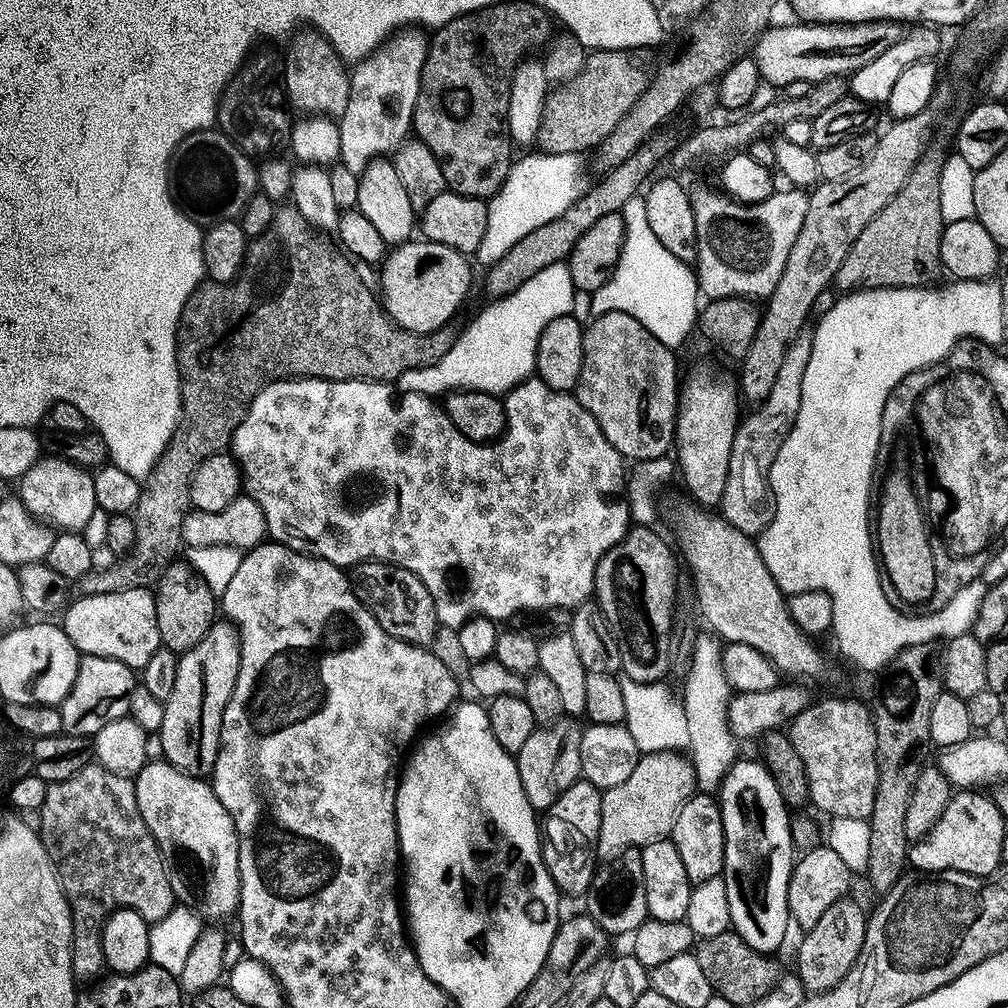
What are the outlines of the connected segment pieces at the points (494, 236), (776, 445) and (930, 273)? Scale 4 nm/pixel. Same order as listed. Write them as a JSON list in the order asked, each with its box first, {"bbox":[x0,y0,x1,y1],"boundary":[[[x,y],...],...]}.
[{"bbox":[474,150,586,266],"boundary":[[[539,150],[533,153],[533,156],[524,156],[521,160],[519,157],[513,163],[499,192],[487,201],[486,234],[482,234],[482,242],[478,242],[478,250],[474,254],[477,265],[489,266],[498,262],[526,234],[558,218],[568,207],[574,206],[585,191],[586,183],[580,173],[581,157],[577,153],[567,152],[557,156],[553,152]]]},{"bbox":[718,330,812,538],"boundary":[[[805,330],[794,338],[782,366],[774,377],[774,386],[770,394],[751,409],[752,413],[739,421],[730,450],[729,473],[726,474],[725,492],[721,496],[718,508],[724,519],[738,530],[753,538],[759,537],[770,526],[774,518],[776,500],[772,496],[770,470],[782,442],[790,434],[802,406],[802,374],[806,374],[806,362],[810,362],[812,332]]]},{"bbox":[834,147,946,293],"boundary":[[[929,147],[902,190],[854,238],[854,246],[850,246],[850,254],[846,254],[834,281],[841,293],[871,288],[927,288],[937,283],[935,280],[942,276],[940,243],[946,223],[940,205],[940,169],[945,159],[945,153]]]}]

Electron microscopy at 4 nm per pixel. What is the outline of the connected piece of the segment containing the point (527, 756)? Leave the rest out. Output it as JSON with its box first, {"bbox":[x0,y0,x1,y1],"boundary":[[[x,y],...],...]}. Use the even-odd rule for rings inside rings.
{"bbox":[514,718,583,810],"boundary":[[[561,718],[553,724],[537,726],[530,738],[526,739],[522,748],[514,753],[518,766],[518,778],[522,778],[522,790],[526,790],[526,798],[530,798],[530,806],[537,810],[546,810],[558,802],[563,794],[575,780],[581,779],[580,763],[582,754],[579,746],[582,742],[583,731],[581,721],[576,718]]]}

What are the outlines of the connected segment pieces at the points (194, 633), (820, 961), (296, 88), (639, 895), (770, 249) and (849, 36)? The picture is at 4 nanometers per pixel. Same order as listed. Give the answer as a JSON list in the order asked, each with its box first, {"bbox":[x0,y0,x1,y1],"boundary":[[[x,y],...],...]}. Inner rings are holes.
[{"bbox":[154,562,218,654],"boundary":[[[173,562],[156,581],[154,595],[160,642],[171,652],[183,654],[198,646],[198,642],[206,638],[206,630],[210,630],[210,626],[218,619],[217,593],[206,586],[206,582],[187,562]]]},{"bbox":[794,898,868,994],"boundary":[[[845,898],[826,906],[826,914],[822,914],[822,918],[818,918],[818,922],[803,933],[800,949],[796,952],[794,972],[809,993],[815,994],[825,988],[833,988],[835,984],[844,984],[844,975],[852,972],[868,925],[866,912],[860,909],[858,901],[852,899]]]},{"bbox":[283,30,349,118],"boundary":[[[300,30],[291,37],[288,57],[283,57],[284,94],[300,114],[338,118],[346,108],[349,73],[324,36],[315,30]]]},{"bbox":[586,848,649,937],"boundary":[[[624,848],[622,854],[601,863],[592,878],[592,886],[586,893],[587,900],[586,915],[592,918],[609,937],[636,933],[644,921],[649,919],[646,906],[646,877],[642,874],[640,849]]]},{"bbox":[690,187,808,302],"boundary":[[[693,187],[690,192],[696,235],[694,271],[699,295],[708,300],[743,296],[753,302],[763,301],[771,296],[778,278],[782,278],[782,266],[786,266],[790,246],[794,246],[794,238],[802,230],[808,192],[776,190],[762,202],[741,204],[713,188]]]},{"bbox":[750,20,906,90],"boundary":[[[871,20],[861,24],[795,23],[785,28],[766,29],[757,38],[756,49],[750,52],[765,85],[777,84],[778,89],[784,90],[788,83],[803,79],[813,85],[834,75],[849,77],[866,66],[866,62],[874,62],[878,54],[890,50],[906,31],[903,23],[894,20]]]}]

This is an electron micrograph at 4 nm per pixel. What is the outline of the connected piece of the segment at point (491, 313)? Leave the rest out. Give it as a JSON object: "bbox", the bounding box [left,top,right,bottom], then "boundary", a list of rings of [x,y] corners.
{"bbox":[399,262,577,398],"boundary":[[[561,262],[546,266],[544,270],[538,271],[538,274],[534,274],[528,281],[522,282],[509,296],[485,303],[485,308],[465,326],[464,332],[462,328],[456,337],[454,346],[450,346],[450,350],[446,350],[446,354],[442,354],[438,362],[430,366],[406,370],[406,374],[402,374],[399,378],[399,387],[406,392],[420,392],[429,398],[440,398],[457,390],[507,394],[515,384],[521,384],[535,373],[538,338],[542,330],[547,324],[554,322],[554,318],[569,315],[573,311],[572,299],[577,299],[577,296],[576,289],[572,287],[567,263]]]}

